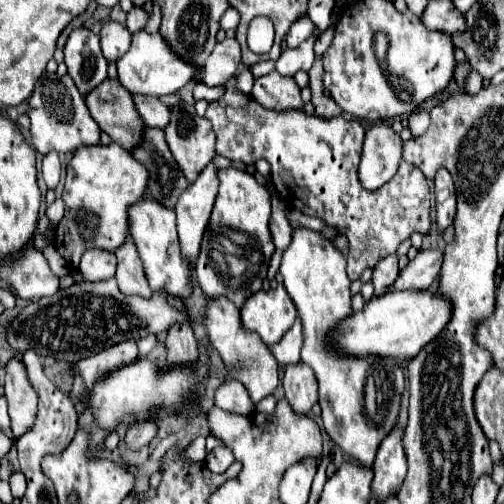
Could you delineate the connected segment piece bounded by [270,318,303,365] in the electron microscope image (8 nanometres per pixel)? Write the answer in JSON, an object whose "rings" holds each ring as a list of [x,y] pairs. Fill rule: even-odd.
{"rings":[[[297,318],[293,326],[286,333],[286,337],[282,337],[280,343],[272,345],[270,351],[274,353],[274,357],[278,359],[278,363],[288,365],[288,363],[298,363],[300,361],[300,347],[303,344],[303,327],[301,320]]]}

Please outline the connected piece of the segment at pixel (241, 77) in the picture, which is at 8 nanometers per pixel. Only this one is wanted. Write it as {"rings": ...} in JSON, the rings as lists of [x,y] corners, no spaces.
{"rings":[[[247,69],[237,75],[237,84],[236,88],[238,91],[250,94],[250,91],[252,90],[254,83],[254,75],[252,75],[252,71],[250,69]]]}

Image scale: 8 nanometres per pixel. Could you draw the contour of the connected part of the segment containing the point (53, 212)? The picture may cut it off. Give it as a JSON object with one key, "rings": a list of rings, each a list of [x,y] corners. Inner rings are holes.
{"rings":[[[56,197],[56,201],[52,205],[48,205],[48,209],[46,209],[46,217],[50,223],[58,223],[62,219],[62,215],[64,215],[64,203],[60,197]]]}

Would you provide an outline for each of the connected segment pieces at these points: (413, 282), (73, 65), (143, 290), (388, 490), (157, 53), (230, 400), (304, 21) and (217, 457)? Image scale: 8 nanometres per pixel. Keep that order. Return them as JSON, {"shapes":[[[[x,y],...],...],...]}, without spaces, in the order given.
{"shapes":[[[[428,249],[428,251],[420,251],[416,255],[414,261],[408,263],[408,267],[398,275],[396,283],[392,283],[388,291],[424,291],[428,289],[438,273],[440,273],[440,265],[442,265],[442,251],[440,249]]],[[[74,29],[64,45],[64,63],[82,95],[106,79],[106,59],[100,51],[98,35],[90,29]]],[[[128,237],[122,247],[114,251],[118,257],[118,269],[116,269],[116,281],[124,295],[136,295],[136,297],[150,297],[152,289],[148,287],[142,261],[138,257],[136,245]]],[[[396,425],[380,443],[376,461],[372,465],[374,481],[372,493],[384,501],[388,495],[396,493],[406,475],[406,455],[404,455],[404,427]]],[[[138,31],[132,35],[132,47],[130,51],[116,61],[118,65],[118,79],[120,83],[132,93],[132,95],[156,95],[162,99],[164,95],[176,93],[180,87],[184,87],[196,73],[196,69],[190,63],[184,63],[180,57],[176,57],[166,41],[160,37],[160,33],[150,35],[146,31]]],[[[230,381],[218,387],[214,405],[224,411],[232,411],[234,415],[248,415],[254,411],[254,403],[248,397],[248,391],[240,381]]],[[[300,15],[300,17],[292,23],[292,27],[290,27],[288,35],[286,35],[286,45],[288,45],[290,49],[298,47],[302,41],[306,41],[306,39],[312,35],[312,29],[314,29],[314,23],[310,21],[310,17],[308,17],[308,15]]],[[[216,447],[206,455],[204,463],[212,473],[224,473],[234,463],[234,455],[228,447]]]]}

